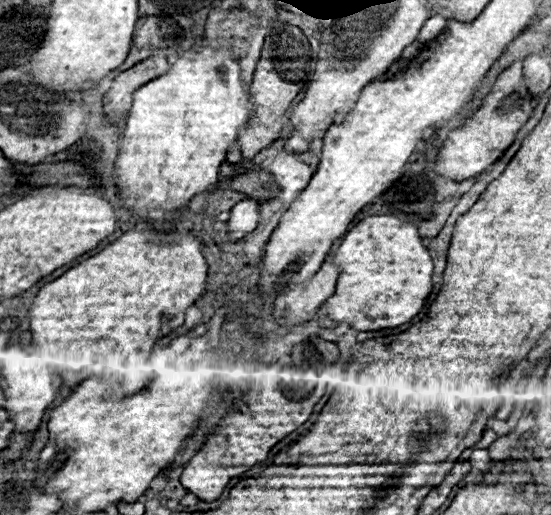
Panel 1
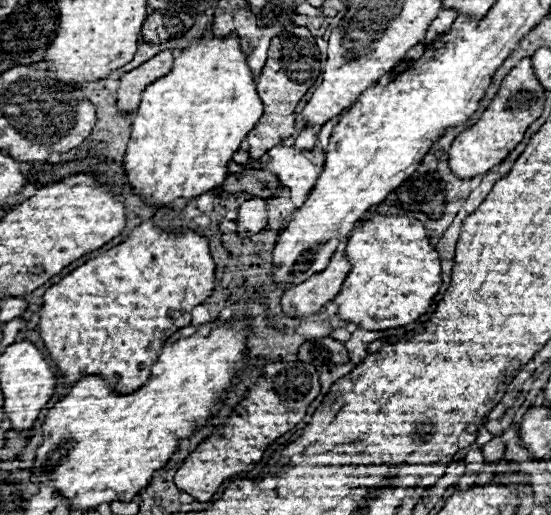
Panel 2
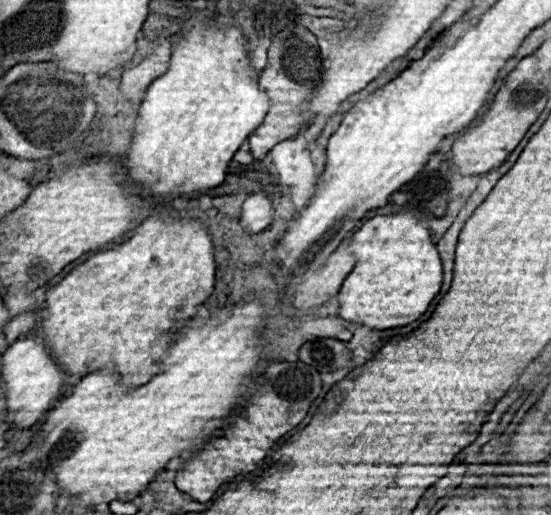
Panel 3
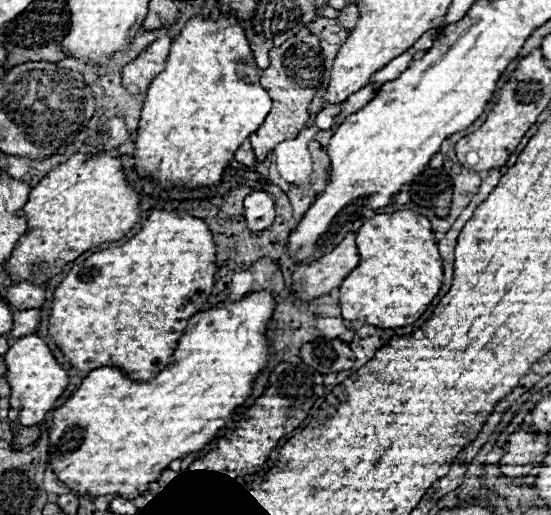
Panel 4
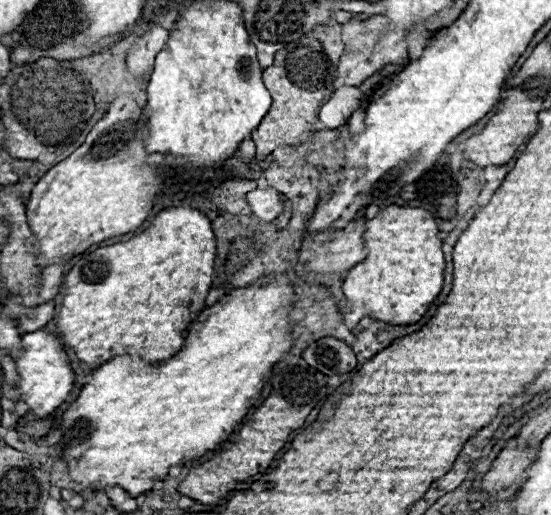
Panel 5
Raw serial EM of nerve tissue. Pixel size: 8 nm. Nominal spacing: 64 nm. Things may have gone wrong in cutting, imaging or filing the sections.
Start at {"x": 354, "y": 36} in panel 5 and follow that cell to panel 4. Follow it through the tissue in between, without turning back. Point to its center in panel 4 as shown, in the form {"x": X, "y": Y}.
{"x": 349, "y": 17}

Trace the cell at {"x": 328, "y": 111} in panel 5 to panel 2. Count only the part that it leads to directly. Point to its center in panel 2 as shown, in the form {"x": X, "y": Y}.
{"x": 308, "y": 139}

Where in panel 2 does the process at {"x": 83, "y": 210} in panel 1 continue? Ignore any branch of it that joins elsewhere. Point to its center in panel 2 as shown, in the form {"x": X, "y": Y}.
{"x": 66, "y": 220}

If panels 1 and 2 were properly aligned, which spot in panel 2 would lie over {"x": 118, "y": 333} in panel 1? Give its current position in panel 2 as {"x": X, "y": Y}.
{"x": 124, "y": 333}

